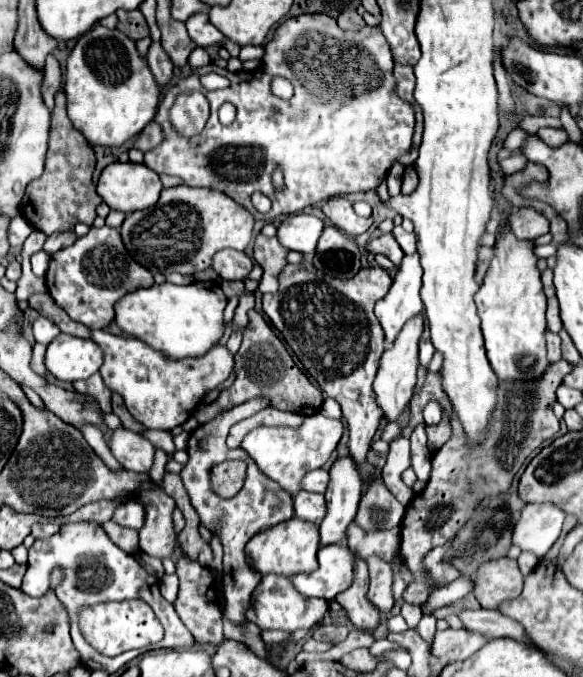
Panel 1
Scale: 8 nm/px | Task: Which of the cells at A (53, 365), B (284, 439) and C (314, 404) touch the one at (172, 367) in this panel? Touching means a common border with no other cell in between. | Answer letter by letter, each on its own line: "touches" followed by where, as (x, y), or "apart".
A: touches (100, 350)
B: apart
C: touches (233, 364)

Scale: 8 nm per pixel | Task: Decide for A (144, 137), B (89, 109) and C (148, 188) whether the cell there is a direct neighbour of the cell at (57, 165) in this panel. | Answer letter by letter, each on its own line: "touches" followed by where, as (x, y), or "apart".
A: apart
B: touches (72, 123)
C: touches (96, 191)

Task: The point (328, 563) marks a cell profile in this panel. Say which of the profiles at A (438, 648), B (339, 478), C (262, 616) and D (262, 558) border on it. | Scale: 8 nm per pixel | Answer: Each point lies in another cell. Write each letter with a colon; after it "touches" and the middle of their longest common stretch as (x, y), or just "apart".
A: apart
B: touches (332, 543)
C: touches (306, 595)
D: touches (313, 570)

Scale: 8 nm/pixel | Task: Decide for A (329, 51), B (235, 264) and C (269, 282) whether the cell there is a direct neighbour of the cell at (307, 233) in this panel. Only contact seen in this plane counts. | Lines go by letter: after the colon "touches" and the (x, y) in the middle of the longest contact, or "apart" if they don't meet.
A: touches (294, 213)
B: apart
C: touches (280, 243)

